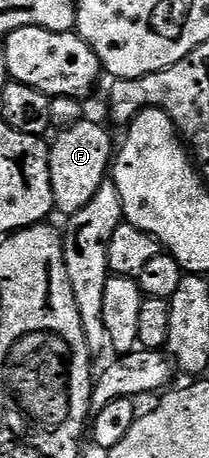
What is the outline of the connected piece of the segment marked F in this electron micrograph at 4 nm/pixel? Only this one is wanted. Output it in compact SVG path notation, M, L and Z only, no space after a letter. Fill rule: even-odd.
M83 118L79 124L74 124L70 128L61 129L57 133L54 144L49 145L50 150L50 181L52 182L52 194L54 195L54 207L60 213L73 214L80 211L100 190L102 184L107 183L108 173L112 168L112 157L116 152L116 144L110 141L110 136L98 124L93 124L90 118Z

